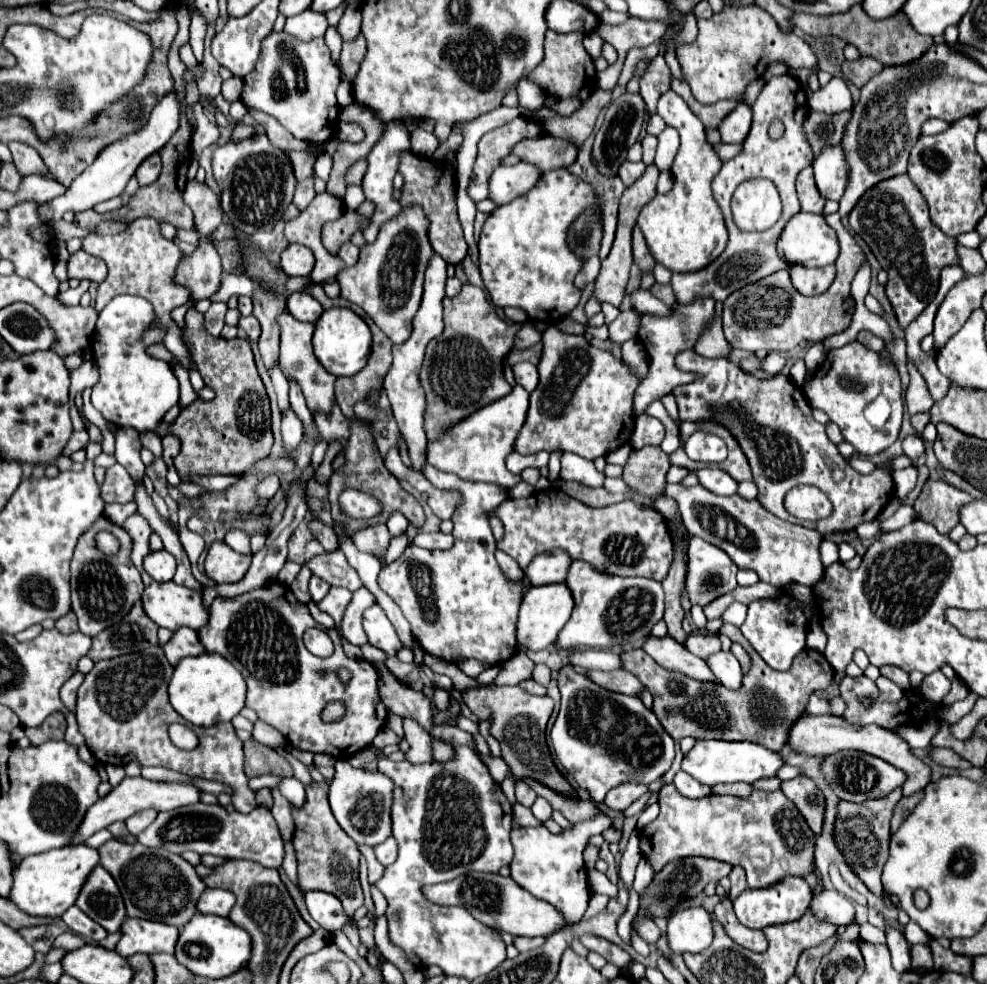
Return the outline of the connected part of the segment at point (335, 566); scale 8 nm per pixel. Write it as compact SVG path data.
M340 550L326 552L322 556L314 556L312 560L306 562L310 572L330 586L344 586L348 590L358 590L362 586L362 580L358 572L346 562L346 556Z

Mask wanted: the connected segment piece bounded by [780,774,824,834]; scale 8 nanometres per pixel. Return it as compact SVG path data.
M798 774L792 780L784 780L780 790L796 804L796 808L808 820L808 826L814 830L814 834L818 834L824 818L824 794L816 786L816 782L804 774Z

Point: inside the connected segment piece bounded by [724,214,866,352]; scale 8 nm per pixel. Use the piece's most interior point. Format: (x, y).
(755, 318)

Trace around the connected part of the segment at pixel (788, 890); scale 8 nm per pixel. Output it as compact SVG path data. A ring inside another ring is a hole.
M786 878L784 882L772 886L772 888L764 888L764 890L744 890L736 900L734 900L734 912L738 916L738 920L744 926L750 928L766 928L772 924L786 924L792 920L798 920L800 916L804 916L808 904L812 900L812 890L806 884L806 880L802 878Z

